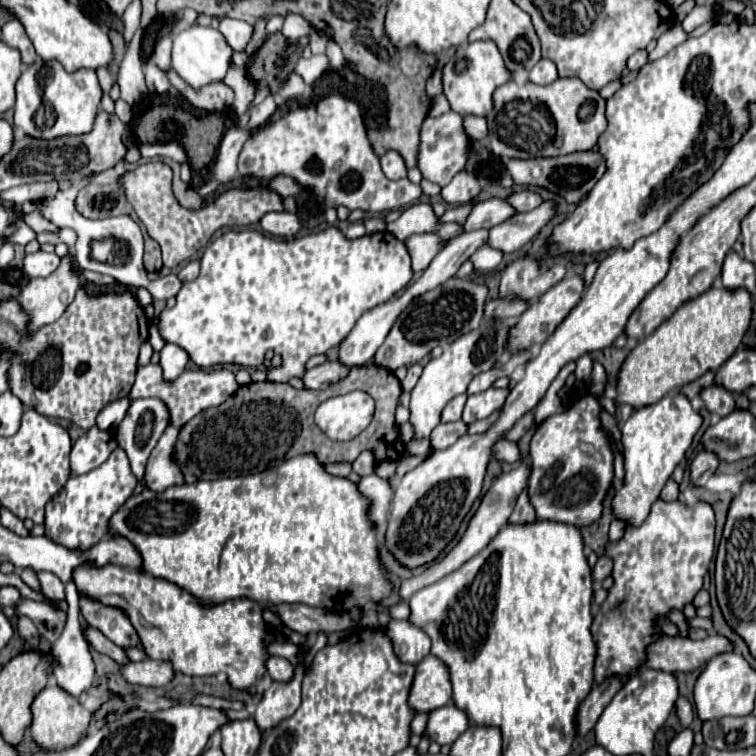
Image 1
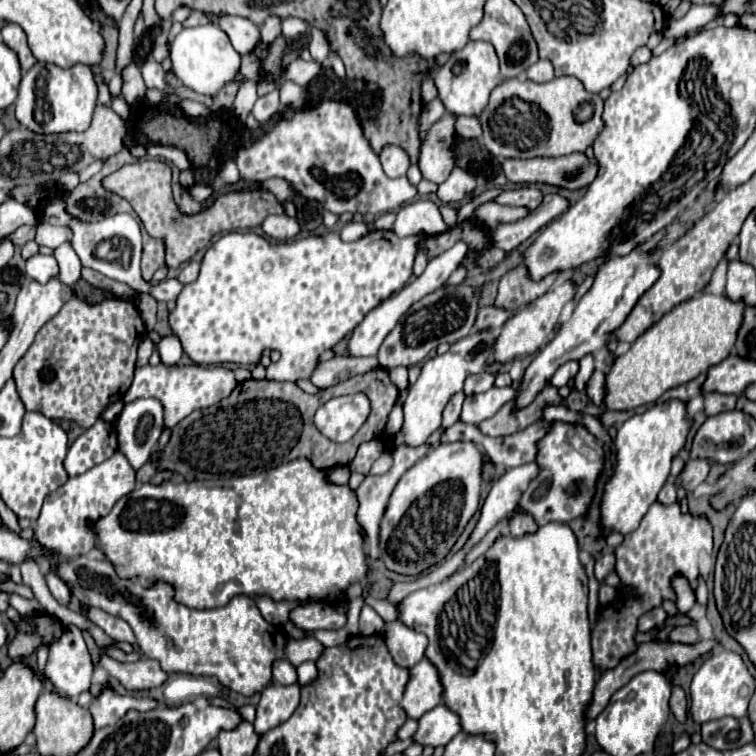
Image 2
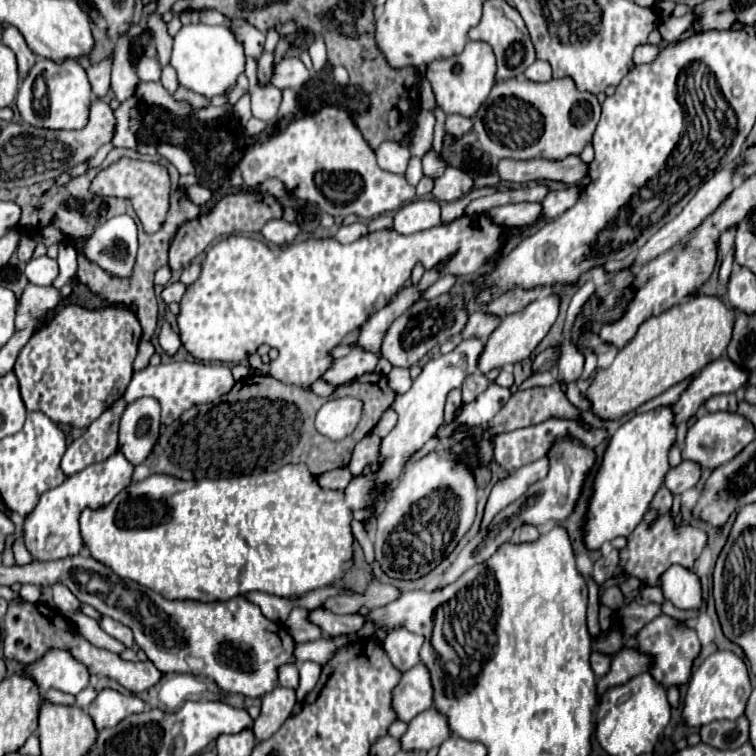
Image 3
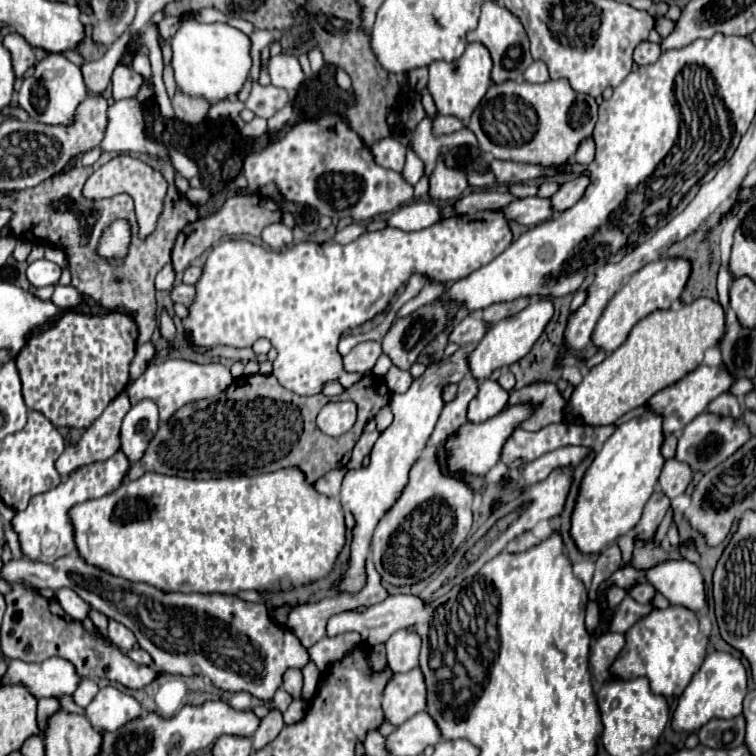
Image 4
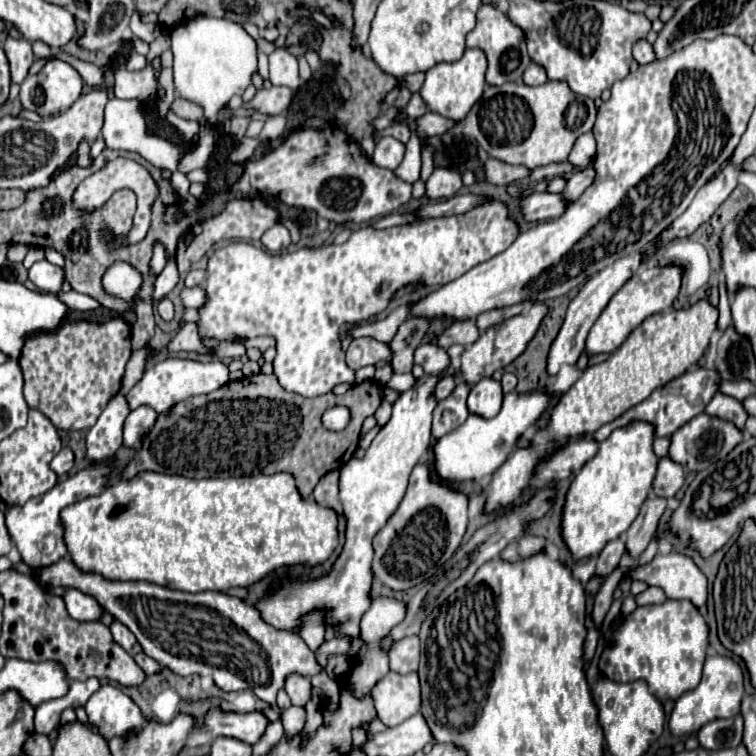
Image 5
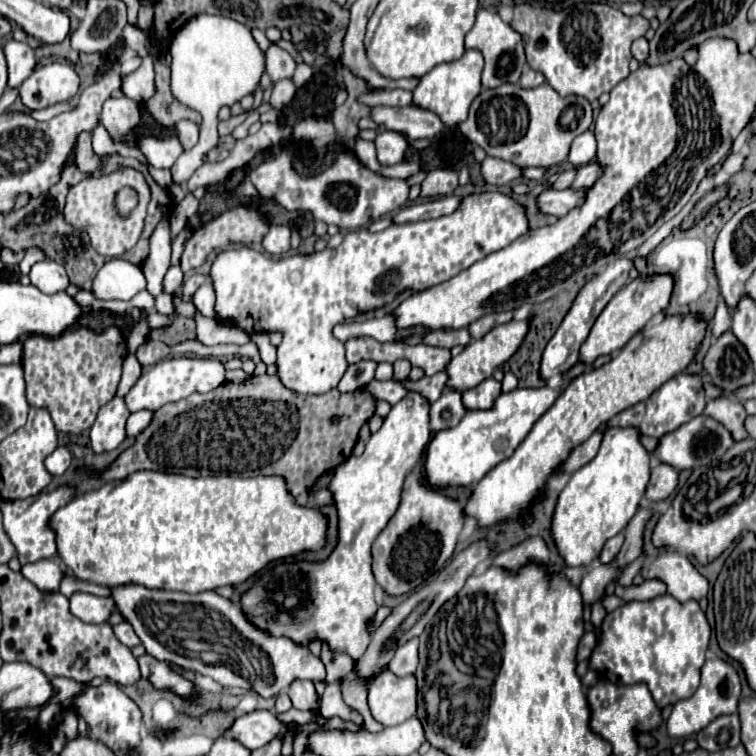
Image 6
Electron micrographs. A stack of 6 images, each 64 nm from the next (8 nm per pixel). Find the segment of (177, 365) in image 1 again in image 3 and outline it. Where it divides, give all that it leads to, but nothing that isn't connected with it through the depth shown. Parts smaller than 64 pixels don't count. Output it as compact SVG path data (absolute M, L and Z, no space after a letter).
M168 324L162 326L162 332L160 332L160 338L158 338L158 340L160 340L162 350L164 350L168 356L174 356L174 354L178 352L178 348L182 346L178 334L176 334Z

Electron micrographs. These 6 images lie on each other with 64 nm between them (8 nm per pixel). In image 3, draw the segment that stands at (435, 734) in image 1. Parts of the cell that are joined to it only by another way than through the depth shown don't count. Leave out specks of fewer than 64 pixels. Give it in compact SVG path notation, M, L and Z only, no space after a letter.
M430 708L424 710L408 724L408 730L400 738L400 742L404 750L420 752L420 750L430 750L434 746L440 746L450 736L452 730L448 728L448 716L440 716L436 708Z

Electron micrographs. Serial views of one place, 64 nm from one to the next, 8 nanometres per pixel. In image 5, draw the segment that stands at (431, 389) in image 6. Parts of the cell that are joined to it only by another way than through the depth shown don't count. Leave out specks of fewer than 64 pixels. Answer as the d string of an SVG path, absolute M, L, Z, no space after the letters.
M446 376L444 380L440 380L438 382L438 386L436 386L436 398L438 400L446 400L450 394L452 394L452 390L456 388L456 382L454 382L454 378L452 376Z

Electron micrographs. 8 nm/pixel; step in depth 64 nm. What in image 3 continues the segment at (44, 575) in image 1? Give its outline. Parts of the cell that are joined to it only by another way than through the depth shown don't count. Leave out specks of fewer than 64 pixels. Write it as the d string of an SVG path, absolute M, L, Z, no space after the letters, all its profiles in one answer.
M52 584L50 588L52 588L52 594L54 594L54 602L60 610L78 612L78 598L64 584Z

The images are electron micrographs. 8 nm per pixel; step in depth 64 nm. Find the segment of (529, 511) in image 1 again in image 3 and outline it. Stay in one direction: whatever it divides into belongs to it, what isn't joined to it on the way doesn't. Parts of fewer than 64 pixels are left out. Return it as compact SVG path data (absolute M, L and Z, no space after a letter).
M522 524L520 528L514 530L514 536L512 536L512 542L532 542L536 540L540 534L538 534L538 528L536 526L530 526L530 524Z

